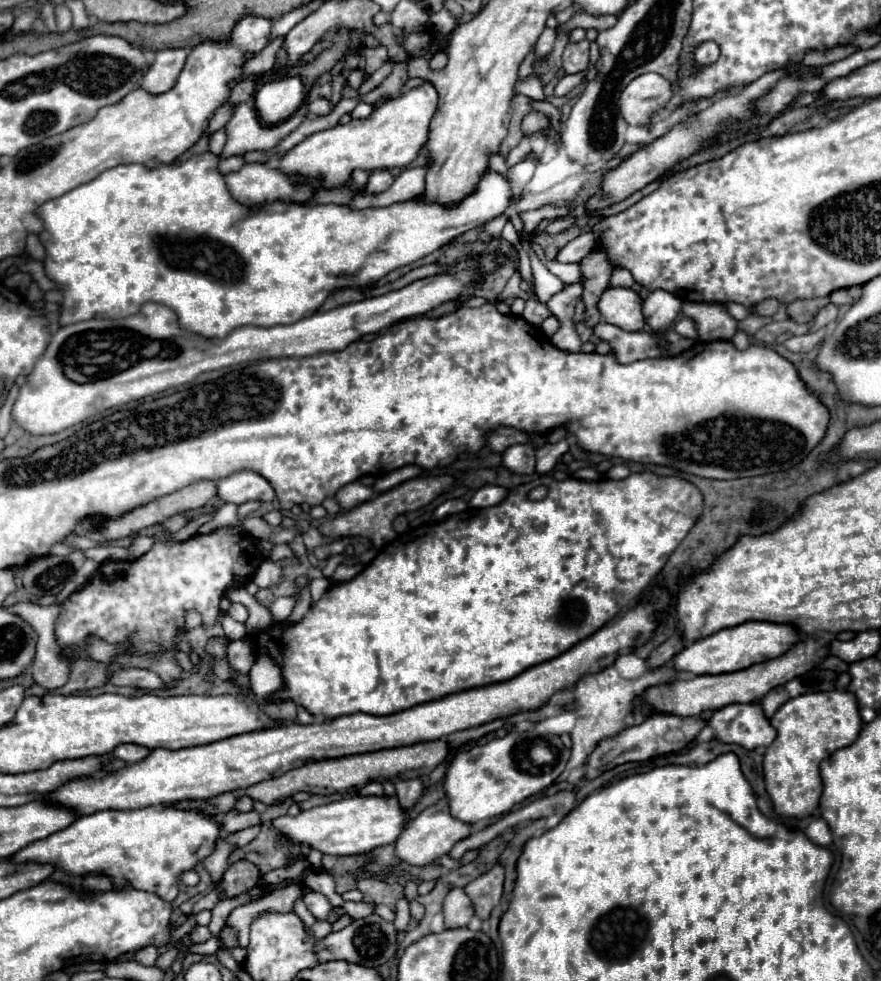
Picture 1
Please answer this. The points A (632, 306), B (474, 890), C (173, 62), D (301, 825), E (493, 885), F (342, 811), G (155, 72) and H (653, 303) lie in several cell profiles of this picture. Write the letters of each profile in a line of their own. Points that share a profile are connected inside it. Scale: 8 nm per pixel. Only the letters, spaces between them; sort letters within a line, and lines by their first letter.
A
B E
C G
D F
H

